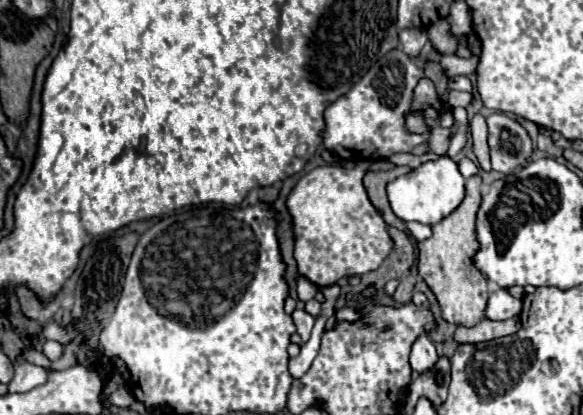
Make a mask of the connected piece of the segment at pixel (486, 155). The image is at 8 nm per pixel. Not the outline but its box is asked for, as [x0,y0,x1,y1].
[470,115,490,173]

